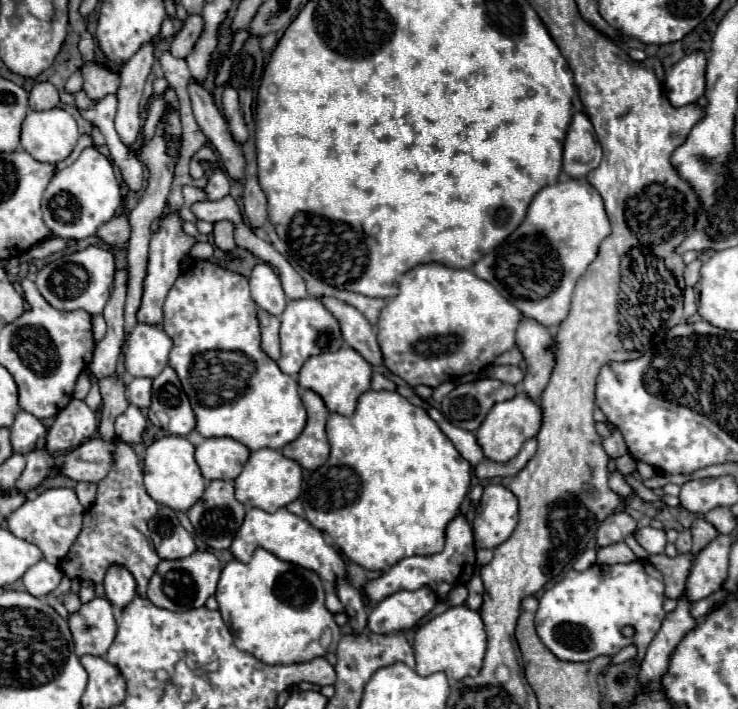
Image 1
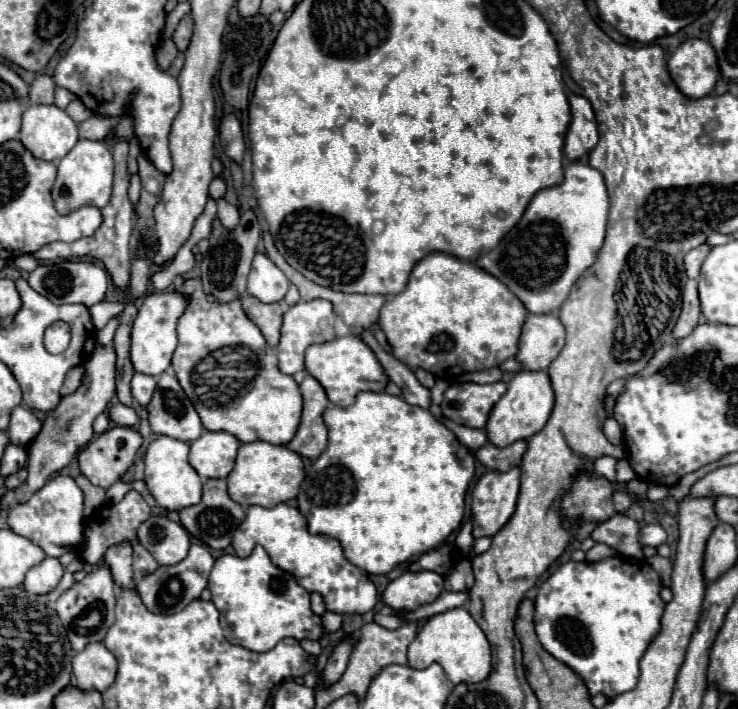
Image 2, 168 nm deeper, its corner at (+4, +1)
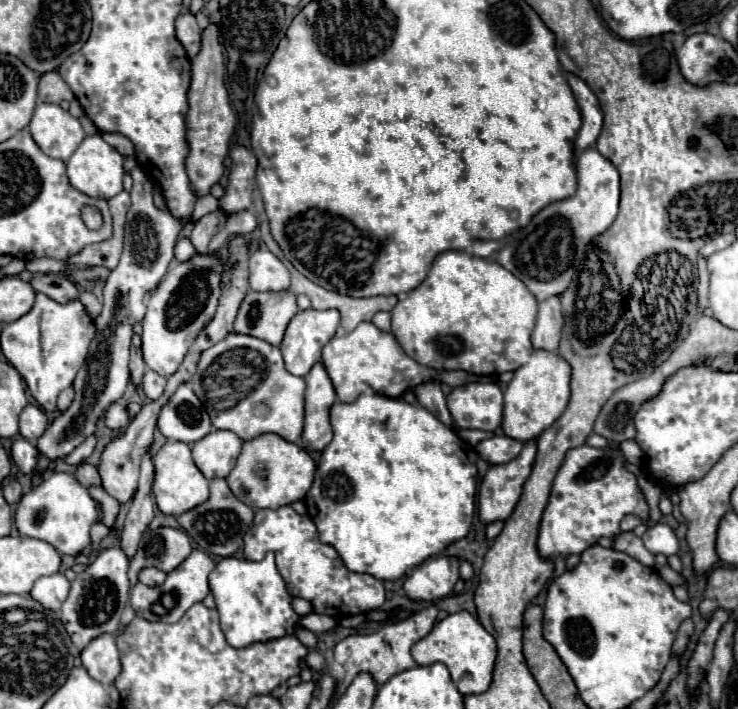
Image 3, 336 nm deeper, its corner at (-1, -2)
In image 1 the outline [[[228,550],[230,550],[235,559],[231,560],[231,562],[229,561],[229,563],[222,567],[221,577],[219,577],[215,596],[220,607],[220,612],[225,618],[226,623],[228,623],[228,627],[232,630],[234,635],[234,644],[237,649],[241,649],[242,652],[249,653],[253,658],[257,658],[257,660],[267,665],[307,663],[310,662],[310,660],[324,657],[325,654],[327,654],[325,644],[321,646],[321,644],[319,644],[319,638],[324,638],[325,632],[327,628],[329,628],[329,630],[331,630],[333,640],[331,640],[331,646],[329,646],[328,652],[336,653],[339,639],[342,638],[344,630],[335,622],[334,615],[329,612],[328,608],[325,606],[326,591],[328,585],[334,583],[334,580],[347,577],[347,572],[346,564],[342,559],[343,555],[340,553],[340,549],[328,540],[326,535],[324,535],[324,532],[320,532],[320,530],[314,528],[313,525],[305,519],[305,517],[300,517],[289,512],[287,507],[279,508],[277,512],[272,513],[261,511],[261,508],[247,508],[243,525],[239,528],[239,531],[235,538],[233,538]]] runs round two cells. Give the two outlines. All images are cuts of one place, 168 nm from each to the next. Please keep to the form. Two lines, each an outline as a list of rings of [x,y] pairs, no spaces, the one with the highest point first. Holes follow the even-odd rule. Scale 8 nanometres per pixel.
[[[287,507],[272,513],[261,511],[261,508],[247,508],[243,525],[228,550],[239,562],[249,563],[255,549],[259,547],[272,552],[284,562],[313,570],[328,585],[334,583],[334,580],[347,577],[346,564],[340,549],[328,540],[324,532],[314,528],[305,517],[289,512]]]
[[[257,548],[252,554],[251,561],[249,563],[239,562],[234,559],[229,561],[225,566],[222,567],[221,577],[219,577],[219,582],[217,586],[217,591],[215,592],[216,600],[220,607],[220,612],[225,618],[226,623],[228,623],[228,627],[232,630],[234,635],[234,644],[237,649],[241,649],[242,652],[249,653],[249,655],[253,656],[253,658],[257,658],[260,662],[267,665],[276,665],[276,664],[299,664],[299,663],[307,663],[310,660],[315,660],[315,658],[324,657],[327,654],[327,650],[325,644],[321,646],[319,644],[319,638],[324,638],[325,632],[327,628],[331,630],[331,636],[333,636],[333,640],[331,640],[331,646],[329,646],[328,652],[336,653],[336,648],[338,646],[339,639],[342,638],[343,628],[339,627],[339,625],[335,622],[334,615],[329,612],[328,608],[325,606],[326,600],[326,591],[328,588],[328,584],[326,581],[323,581],[319,575],[317,575],[313,570],[308,570],[308,568],[303,568],[303,566],[297,566],[297,564],[292,564],[292,562],[284,562],[269,552],[264,550],[264,548]]]

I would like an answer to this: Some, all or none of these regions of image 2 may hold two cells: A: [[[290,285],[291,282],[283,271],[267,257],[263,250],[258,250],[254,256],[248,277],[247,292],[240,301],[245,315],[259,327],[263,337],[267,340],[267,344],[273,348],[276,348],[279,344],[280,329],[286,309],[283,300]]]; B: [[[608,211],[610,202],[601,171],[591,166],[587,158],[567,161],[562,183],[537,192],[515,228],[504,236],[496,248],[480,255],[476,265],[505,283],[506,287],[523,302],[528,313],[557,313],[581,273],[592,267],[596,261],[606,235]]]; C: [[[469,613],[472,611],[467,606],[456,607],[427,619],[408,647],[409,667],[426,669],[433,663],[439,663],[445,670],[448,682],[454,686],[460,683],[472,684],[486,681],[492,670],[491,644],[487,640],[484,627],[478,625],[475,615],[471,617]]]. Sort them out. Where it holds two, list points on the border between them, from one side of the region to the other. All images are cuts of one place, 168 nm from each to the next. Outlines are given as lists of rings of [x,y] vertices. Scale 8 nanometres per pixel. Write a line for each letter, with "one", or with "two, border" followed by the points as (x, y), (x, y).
A: two, border (246, 294), (251, 294), (262, 302), (282, 302)
B: one
C: one

